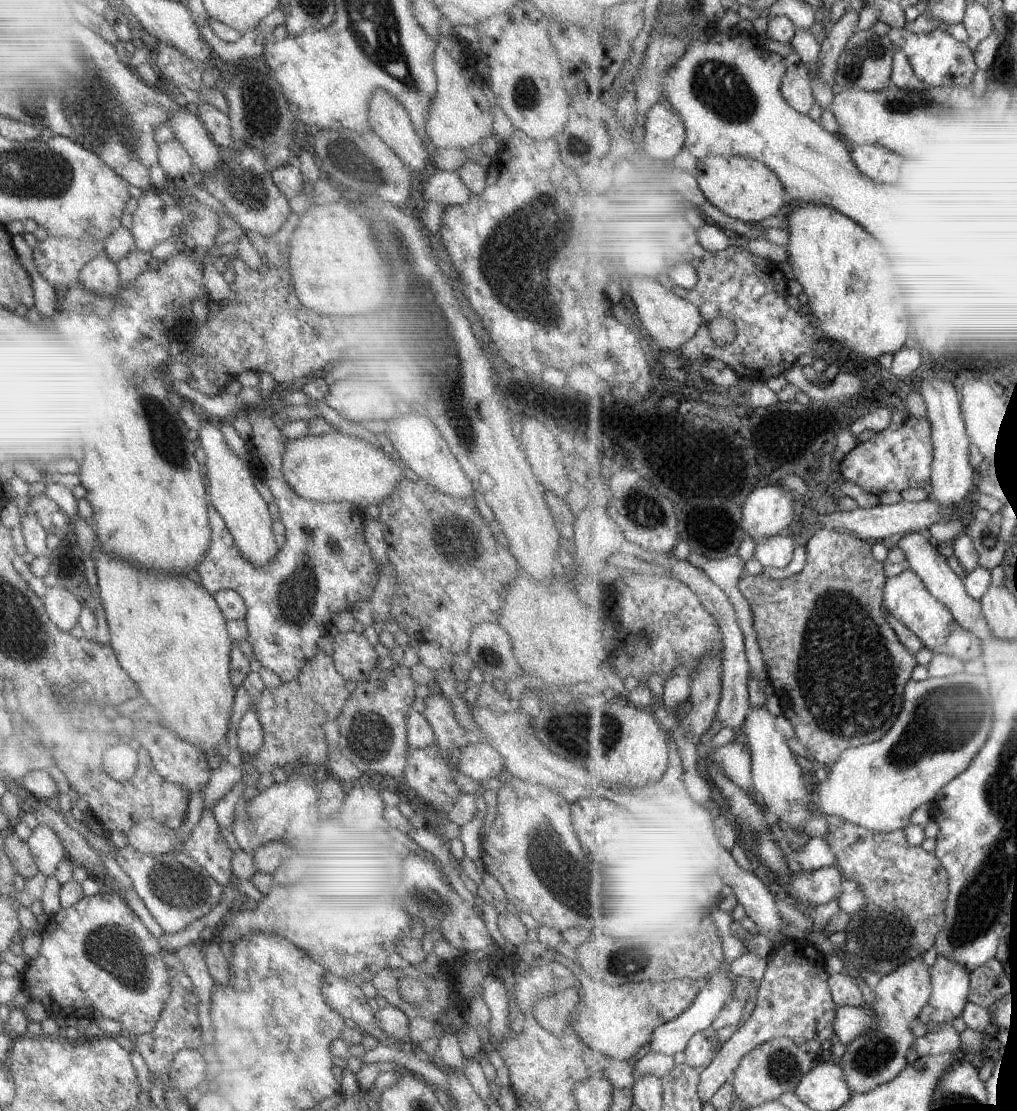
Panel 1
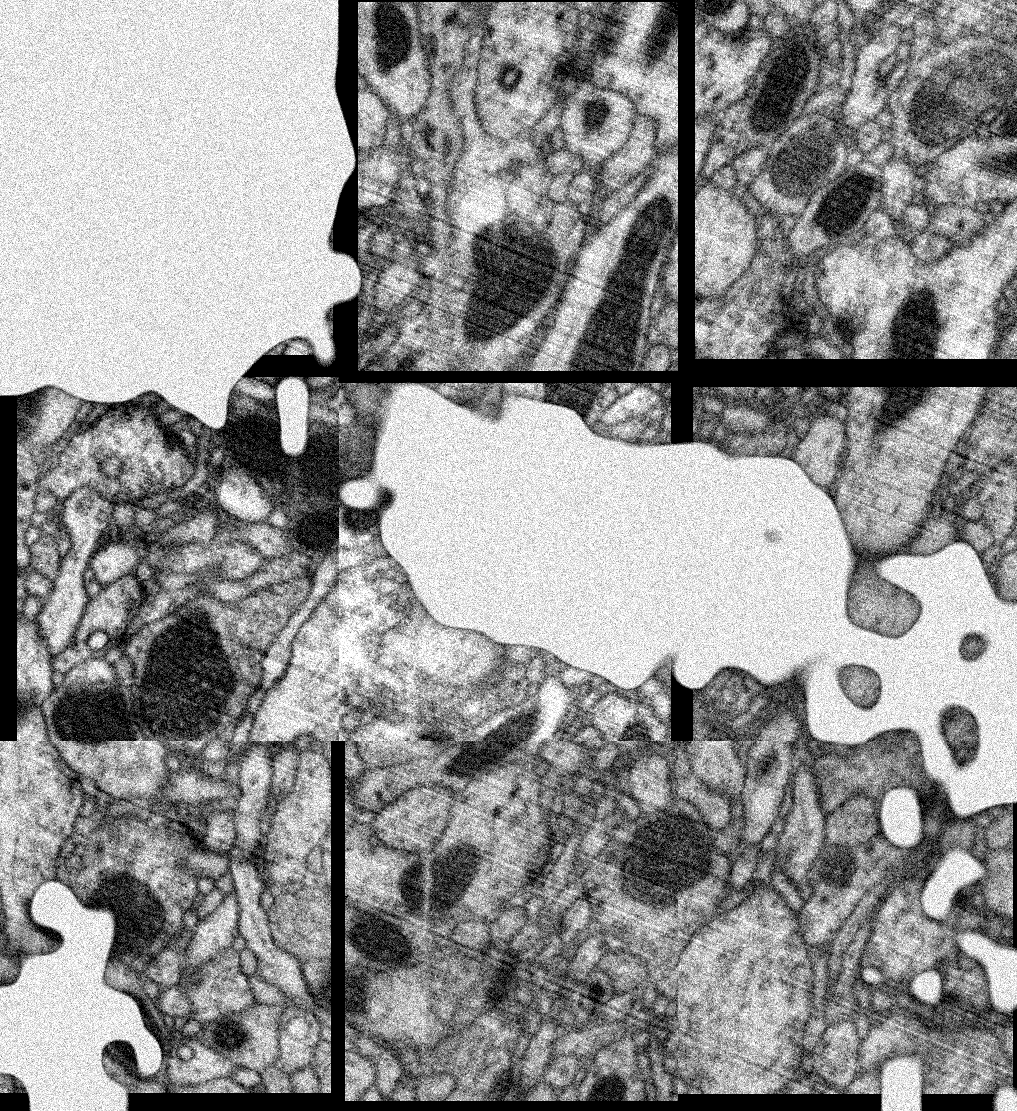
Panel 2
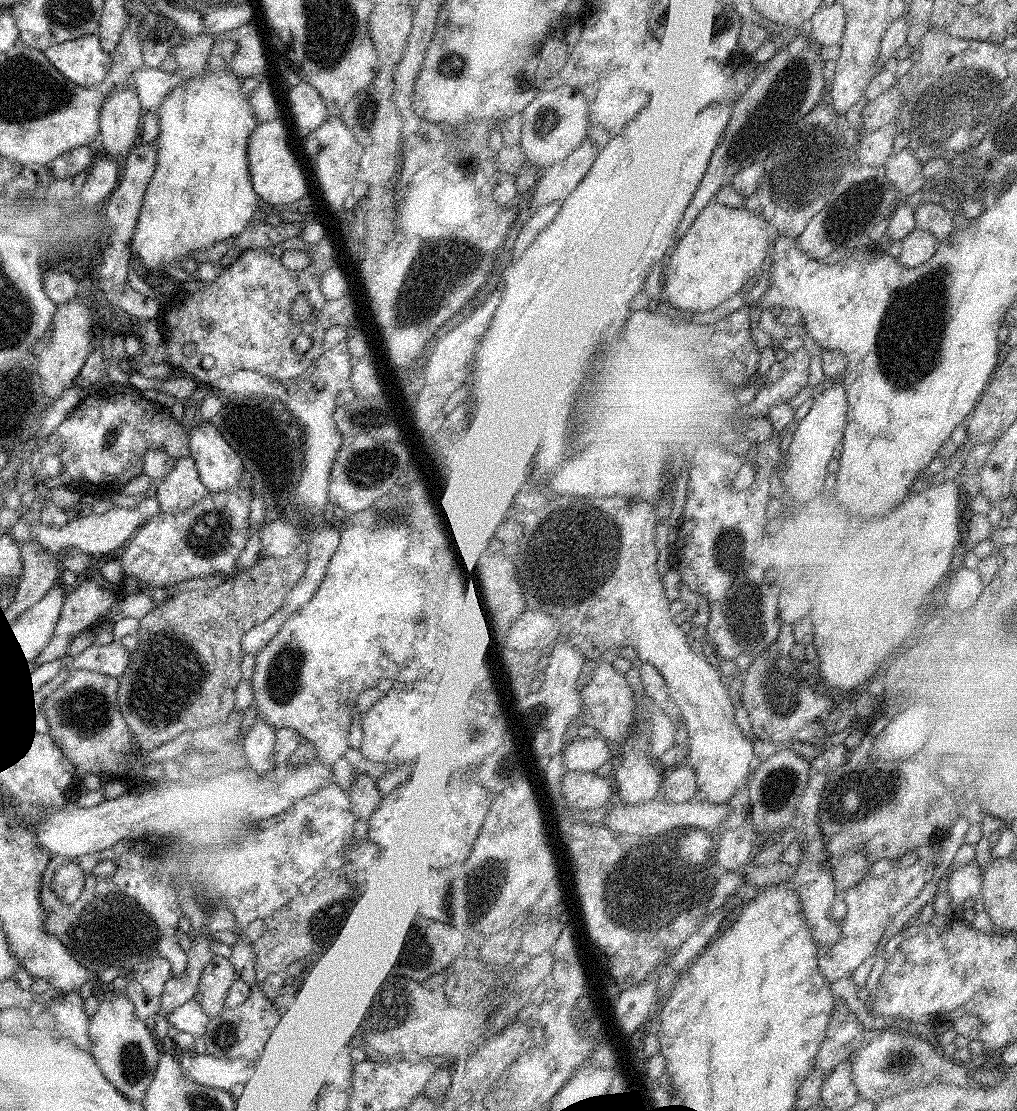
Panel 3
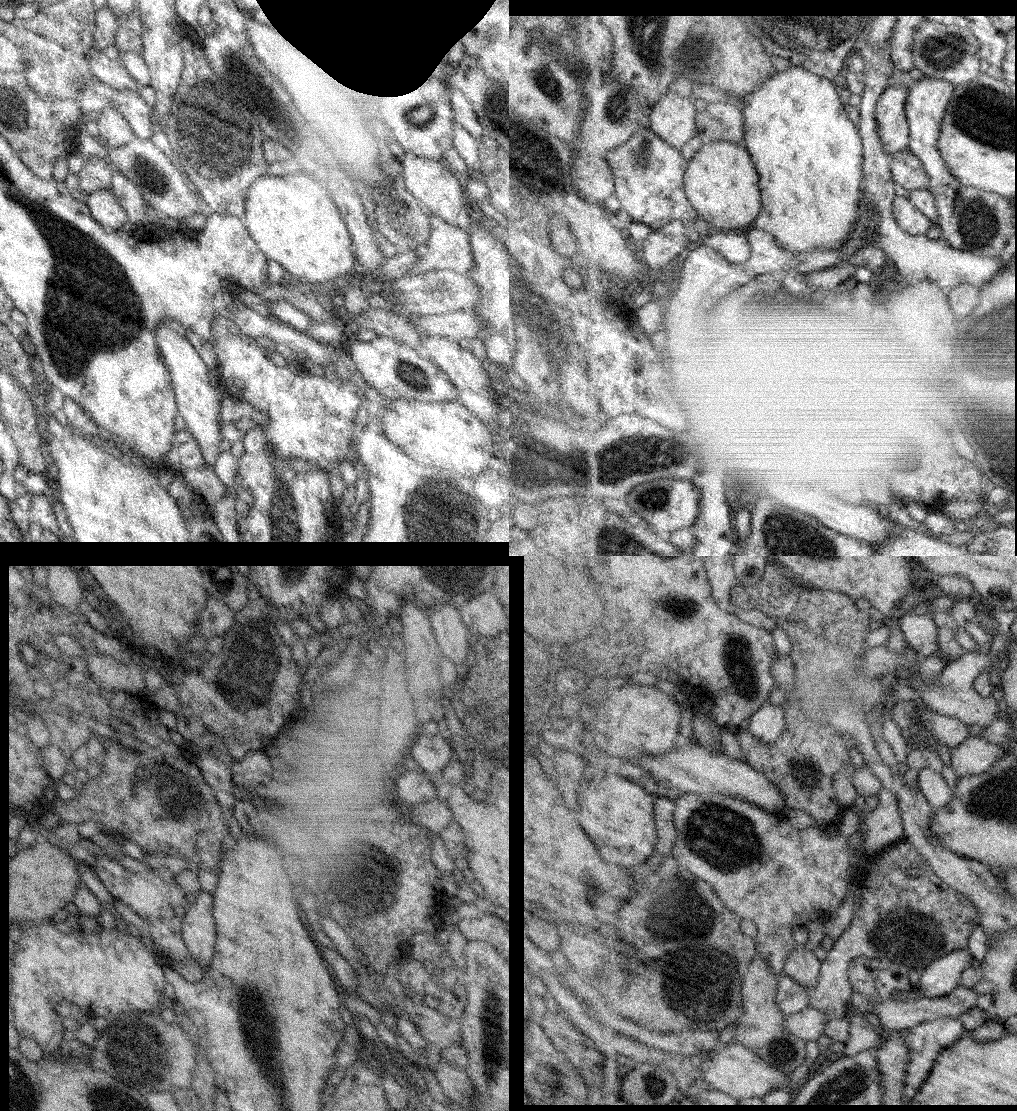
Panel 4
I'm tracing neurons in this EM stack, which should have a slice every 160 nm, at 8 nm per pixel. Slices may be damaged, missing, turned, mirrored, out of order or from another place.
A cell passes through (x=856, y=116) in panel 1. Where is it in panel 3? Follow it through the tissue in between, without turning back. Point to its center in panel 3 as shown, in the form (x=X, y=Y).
(x=28, y=113)

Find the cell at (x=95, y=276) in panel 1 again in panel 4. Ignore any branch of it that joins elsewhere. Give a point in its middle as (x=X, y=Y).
(x=104, y=207)

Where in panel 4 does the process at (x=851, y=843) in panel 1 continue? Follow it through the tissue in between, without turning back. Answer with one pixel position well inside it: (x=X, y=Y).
(x=915, y=921)

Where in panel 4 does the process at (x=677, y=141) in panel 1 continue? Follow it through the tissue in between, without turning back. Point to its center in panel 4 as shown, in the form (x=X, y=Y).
(x=675, y=118)

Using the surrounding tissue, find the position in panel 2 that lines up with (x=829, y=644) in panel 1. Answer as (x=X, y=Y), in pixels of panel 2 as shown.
(x=203, y=650)

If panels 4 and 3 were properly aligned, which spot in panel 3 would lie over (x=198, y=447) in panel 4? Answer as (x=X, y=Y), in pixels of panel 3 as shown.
(x=824, y=471)

